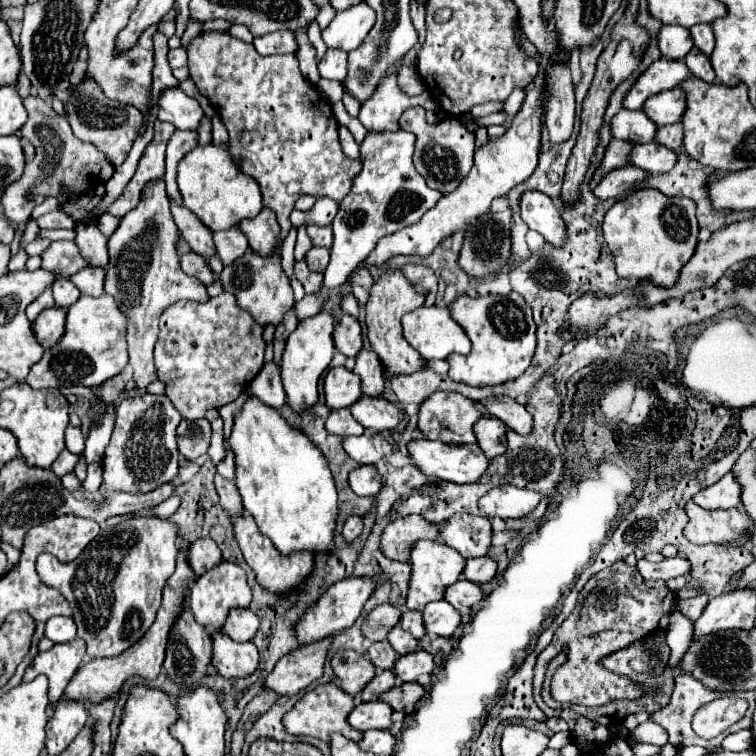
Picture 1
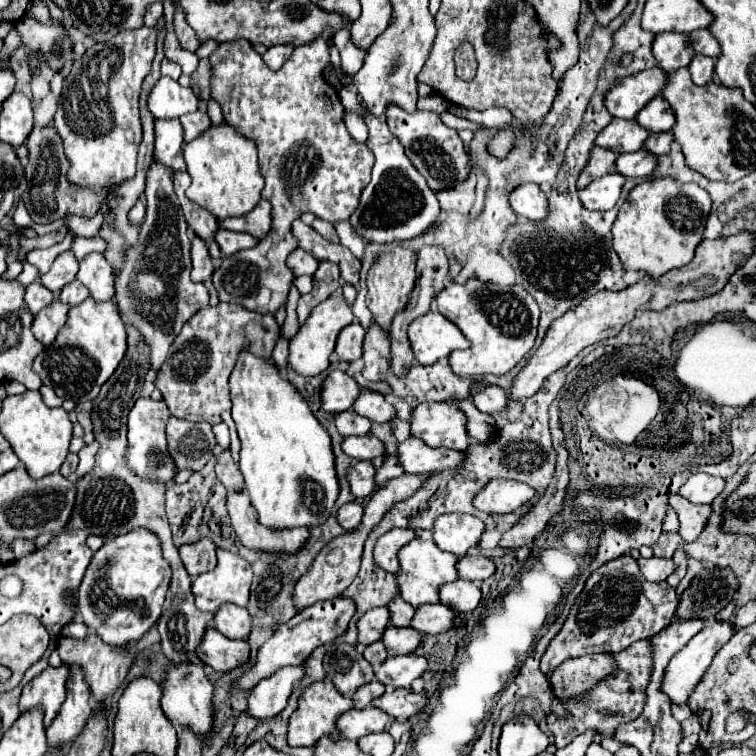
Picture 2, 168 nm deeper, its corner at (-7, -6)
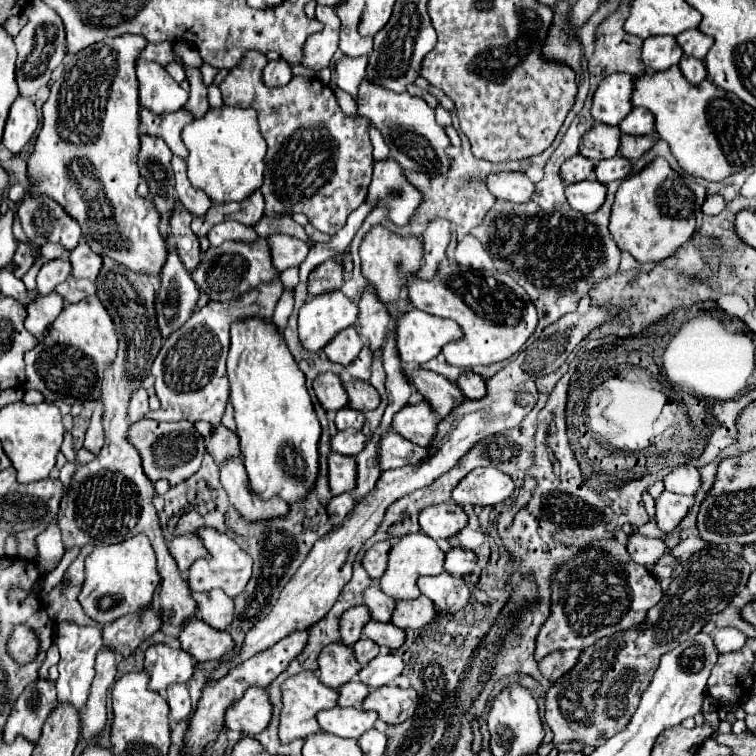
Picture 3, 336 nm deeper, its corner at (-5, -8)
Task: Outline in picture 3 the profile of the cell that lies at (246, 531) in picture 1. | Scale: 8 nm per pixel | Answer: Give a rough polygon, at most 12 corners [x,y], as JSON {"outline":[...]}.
{"outline":[[240,456],[222,462],[220,482],[246,520],[282,516],[288,504],[254,496]]}

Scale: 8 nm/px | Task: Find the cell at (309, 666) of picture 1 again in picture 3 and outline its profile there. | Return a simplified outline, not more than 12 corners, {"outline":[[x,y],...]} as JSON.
{"outline":[[250,688],[224,716],[230,730],[260,734],[270,722],[264,688]]}

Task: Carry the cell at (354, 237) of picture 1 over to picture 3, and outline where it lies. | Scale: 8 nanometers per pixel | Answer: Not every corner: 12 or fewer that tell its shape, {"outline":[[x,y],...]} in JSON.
{"outline":[[392,158],[374,164],[368,198],[404,226],[422,202]]}

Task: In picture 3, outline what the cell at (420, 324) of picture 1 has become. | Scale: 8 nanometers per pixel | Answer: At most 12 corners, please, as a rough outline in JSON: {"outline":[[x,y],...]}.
{"outline":[[412,308],[398,316],[400,360],[422,366],[462,330]]}

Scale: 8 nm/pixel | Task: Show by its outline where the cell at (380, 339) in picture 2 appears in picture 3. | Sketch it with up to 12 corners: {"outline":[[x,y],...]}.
{"outline":[[368,284],[358,302],[362,338],[376,350],[392,324],[386,304]]}

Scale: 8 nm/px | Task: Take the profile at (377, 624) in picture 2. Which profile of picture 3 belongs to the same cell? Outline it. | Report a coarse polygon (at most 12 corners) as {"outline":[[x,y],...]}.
{"outline":[[366,606],[346,610],[340,622],[342,642],[354,646],[370,620]]}

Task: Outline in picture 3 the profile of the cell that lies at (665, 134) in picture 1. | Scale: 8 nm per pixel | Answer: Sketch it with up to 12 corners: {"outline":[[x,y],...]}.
{"outline":[[622,134],[618,152],[636,162],[654,144],[652,136]]}

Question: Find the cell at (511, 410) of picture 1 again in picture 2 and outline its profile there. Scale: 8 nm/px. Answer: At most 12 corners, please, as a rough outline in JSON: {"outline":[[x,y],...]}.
{"outline":[[472,386],[484,414],[500,416],[510,398],[498,386]]}

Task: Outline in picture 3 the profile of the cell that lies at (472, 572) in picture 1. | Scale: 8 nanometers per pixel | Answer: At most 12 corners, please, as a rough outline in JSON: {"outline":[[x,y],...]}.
{"outline":[[464,548],[446,552],[444,570],[470,574],[476,554]]}

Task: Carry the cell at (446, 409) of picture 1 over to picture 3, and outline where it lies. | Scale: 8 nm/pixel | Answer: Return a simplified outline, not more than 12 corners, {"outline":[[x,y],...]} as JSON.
{"outline":[[406,404],[392,430],[430,446],[440,418],[430,404]]}

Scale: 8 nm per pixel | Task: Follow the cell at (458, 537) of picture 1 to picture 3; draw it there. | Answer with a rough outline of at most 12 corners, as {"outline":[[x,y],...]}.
{"outline":[[456,502],[432,504],[418,514],[422,532],[450,538],[468,524]]}

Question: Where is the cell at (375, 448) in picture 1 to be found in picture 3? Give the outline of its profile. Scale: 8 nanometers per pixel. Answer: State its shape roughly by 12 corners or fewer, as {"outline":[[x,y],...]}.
{"outline":[[358,430],[332,436],[332,452],[356,456],[366,436]]}

